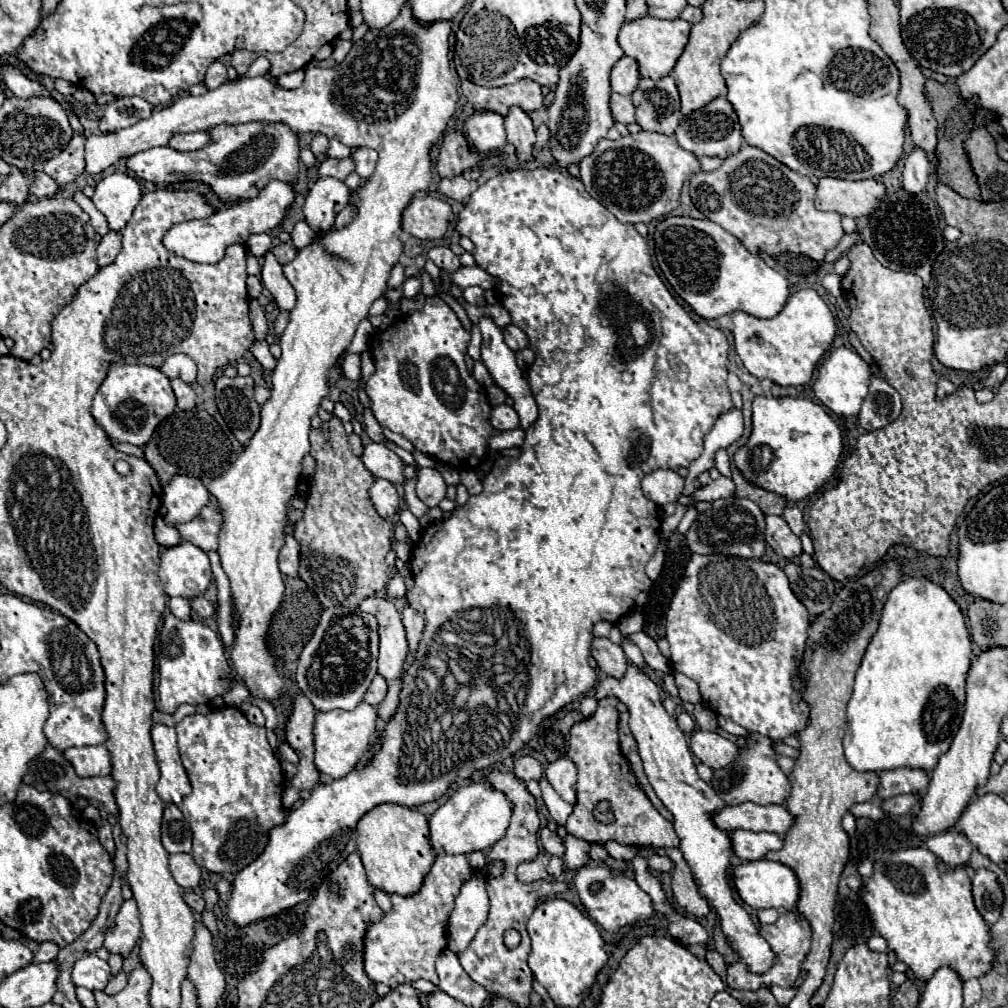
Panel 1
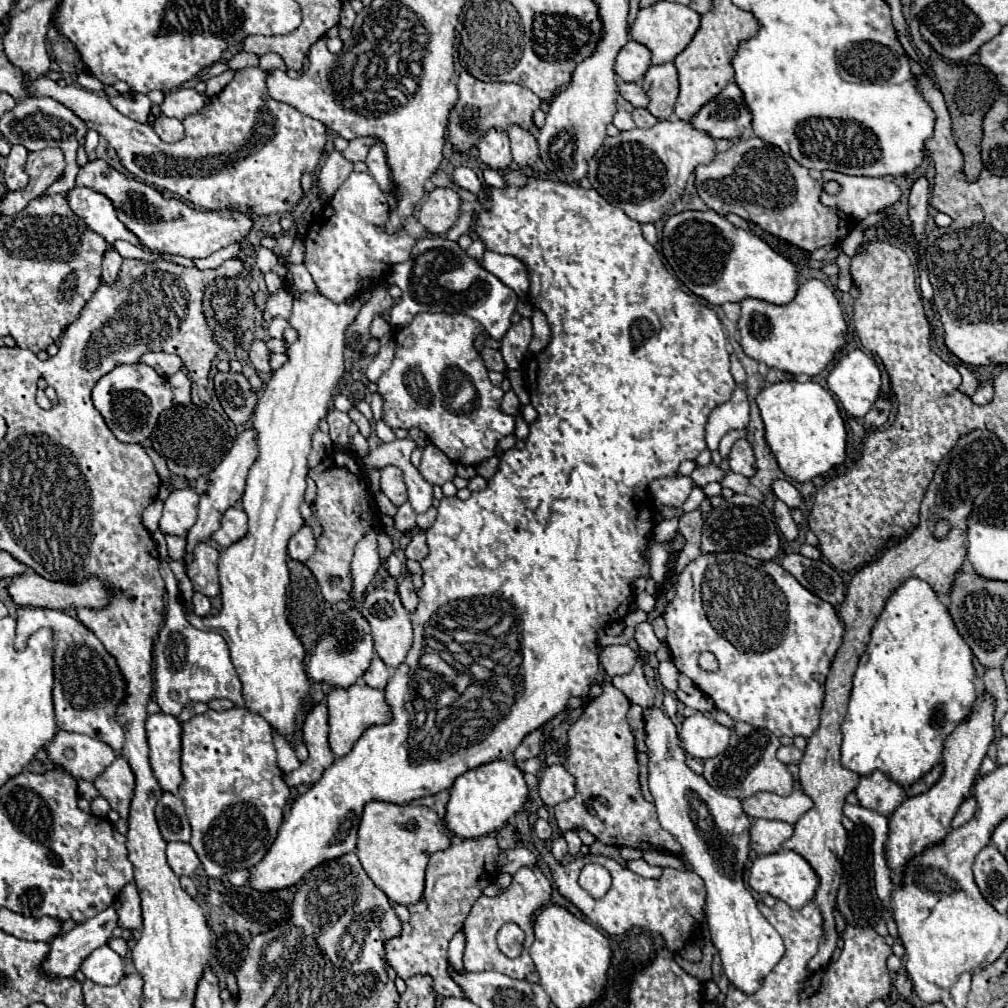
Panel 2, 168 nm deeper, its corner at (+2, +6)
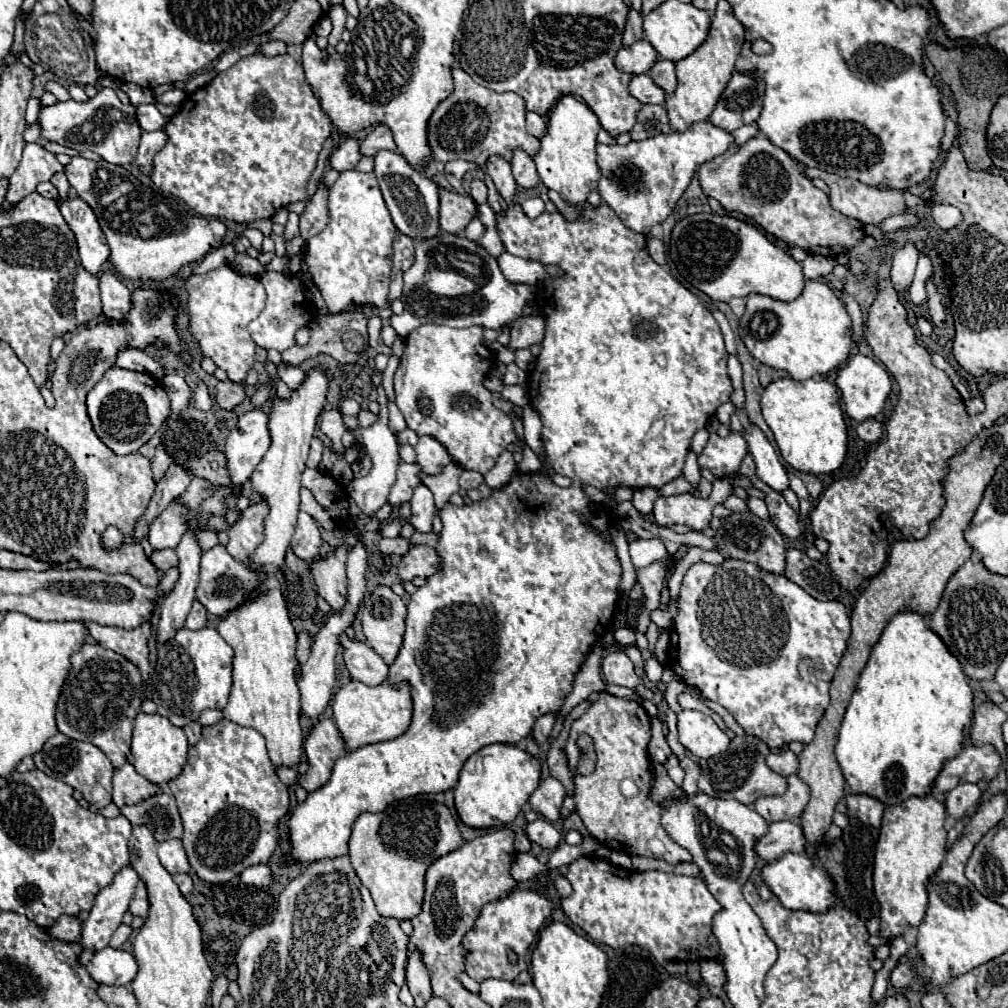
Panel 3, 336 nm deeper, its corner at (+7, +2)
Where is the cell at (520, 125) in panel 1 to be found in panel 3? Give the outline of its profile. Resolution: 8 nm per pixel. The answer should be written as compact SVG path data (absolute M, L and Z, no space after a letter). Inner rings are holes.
M515 149L511 167L513 167L513 177L515 177L519 187L533 189L533 187L537 187L541 183L539 175L537 175L537 169L535 169L535 161L525 151Z

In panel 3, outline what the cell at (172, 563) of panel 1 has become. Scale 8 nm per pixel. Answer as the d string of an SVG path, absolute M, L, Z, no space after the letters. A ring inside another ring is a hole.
M215 545L213 549L201 555L201 581L197 587L197 599L211 615L225 617L225 613L231 613L233 609L241 607L245 601L257 599L261 595L261 581L261 573L241 561L235 561L227 553L225 545Z

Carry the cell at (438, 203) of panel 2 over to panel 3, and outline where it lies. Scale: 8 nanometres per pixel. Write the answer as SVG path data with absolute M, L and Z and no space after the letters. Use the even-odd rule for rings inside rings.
M441 189L441 209L439 209L441 229L447 233L463 231L471 219L477 217L477 203L471 195L459 195L455 191Z

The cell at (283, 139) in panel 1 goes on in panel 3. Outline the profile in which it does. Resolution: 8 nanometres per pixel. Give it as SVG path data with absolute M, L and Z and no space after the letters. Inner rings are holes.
M249 55L241 57L231 69L185 97L179 113L167 123L167 145L157 153L151 179L153 183L183 199L197 215L253 223L273 217L281 207L307 201L307 183L315 169L323 141L331 135L331 121L325 117L321 103L305 81L299 61L291 55Z

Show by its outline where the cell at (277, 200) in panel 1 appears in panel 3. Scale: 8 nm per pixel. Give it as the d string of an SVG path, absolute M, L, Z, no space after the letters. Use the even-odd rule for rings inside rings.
M73 157L73 161L65 167L65 175L77 197L95 211L99 227L111 249L109 261L125 279L169 279L183 265L203 259L209 251L223 243L227 229L219 219L205 219L191 213L181 199L153 191L121 165L113 165L103 159L89 161Z

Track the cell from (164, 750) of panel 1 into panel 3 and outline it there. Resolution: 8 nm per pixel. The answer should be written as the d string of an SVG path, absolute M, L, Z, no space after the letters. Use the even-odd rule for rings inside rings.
M139 713L135 719L135 729L133 729L133 743L131 743L131 753L133 753L133 767L137 769L139 775L143 775L147 781L157 783L165 787L171 779L175 779L187 759L187 737L183 729L175 727L169 719L161 715L147 715Z

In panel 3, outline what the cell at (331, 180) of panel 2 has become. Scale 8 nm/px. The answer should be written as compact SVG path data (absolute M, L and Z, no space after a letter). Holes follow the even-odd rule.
M347 135L345 141L333 151L333 155L331 155L331 167L339 169L339 171L355 169L357 163L359 163L359 159L361 159L359 145L361 145L361 139L357 139L355 135Z

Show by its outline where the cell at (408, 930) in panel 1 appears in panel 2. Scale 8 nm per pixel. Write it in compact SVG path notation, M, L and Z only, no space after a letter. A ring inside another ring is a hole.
M484 835L482 839L456 841L448 849L430 857L422 899L408 905L410 921L402 923L402 933L384 945L384 959L398 973L398 977L406 981L412 975L430 975L438 995L464 997L462 989L448 975L448 941L458 929L462 929L464 919L474 901L482 895L482 889L492 883L492 869L488 867L494 867L494 877L498 875L498 851L496 839L492 835Z

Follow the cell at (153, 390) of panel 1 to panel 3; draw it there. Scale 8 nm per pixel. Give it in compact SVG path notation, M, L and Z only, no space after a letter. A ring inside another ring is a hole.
M111 367L87 395L87 415L97 437L115 453L129 455L139 451L163 425L169 415L169 397L163 385L147 373Z

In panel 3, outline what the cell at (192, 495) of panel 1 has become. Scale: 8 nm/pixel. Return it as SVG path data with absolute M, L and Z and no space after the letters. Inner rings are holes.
M175 501L157 517L157 521L149 529L149 543L155 551L159 549L175 549L185 535L185 507Z

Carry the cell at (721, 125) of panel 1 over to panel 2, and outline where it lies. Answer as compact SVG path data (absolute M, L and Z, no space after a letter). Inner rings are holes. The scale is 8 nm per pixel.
M736 83L726 85L726 89L708 101L690 121L694 129L710 133L714 139L736 141L740 135L750 129L750 111L742 99L742 93Z

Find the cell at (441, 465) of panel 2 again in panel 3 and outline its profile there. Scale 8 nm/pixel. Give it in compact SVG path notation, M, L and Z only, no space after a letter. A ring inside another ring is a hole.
M429 435L419 437L415 451L417 451L417 463L423 467L423 473L427 475L441 473L441 469L453 461L445 445L441 445L435 437L429 437Z

